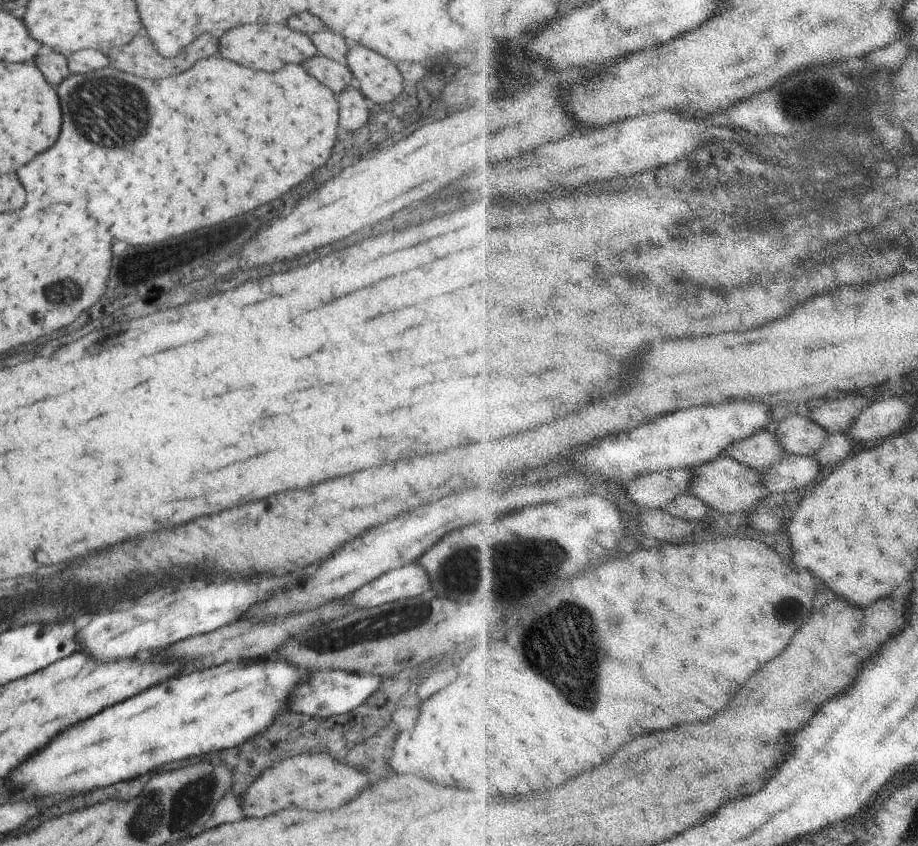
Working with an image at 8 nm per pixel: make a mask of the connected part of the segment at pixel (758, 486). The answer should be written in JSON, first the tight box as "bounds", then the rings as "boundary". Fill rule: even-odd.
{"bounds":[690,456,772,514],"boundary":[[[722,456],[714,462],[692,469],[695,474],[694,485],[690,492],[705,500],[715,511],[723,514],[741,512],[746,514],[762,502],[766,496],[772,496],[763,483],[763,471],[756,470],[747,464]]]}

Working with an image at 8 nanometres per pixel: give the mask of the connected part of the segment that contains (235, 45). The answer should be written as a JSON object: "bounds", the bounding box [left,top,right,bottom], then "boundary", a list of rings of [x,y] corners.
{"bounds":[220,24,316,72],"boundary":[[[248,24],[232,28],[220,38],[220,54],[252,70],[274,72],[284,64],[300,64],[304,60],[310,60],[312,56],[316,56],[316,46],[306,34],[296,32],[284,24]]]}

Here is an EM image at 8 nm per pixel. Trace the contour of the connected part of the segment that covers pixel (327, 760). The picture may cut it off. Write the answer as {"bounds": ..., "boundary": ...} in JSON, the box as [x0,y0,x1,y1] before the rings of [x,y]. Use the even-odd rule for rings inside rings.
{"bounds":[244,750,368,816],"boundary":[[[326,750],[321,753],[307,753],[302,756],[289,757],[268,768],[244,794],[244,812],[246,816],[268,816],[280,812],[282,808],[302,808],[302,810],[332,810],[354,798],[368,778],[334,760]]]}

